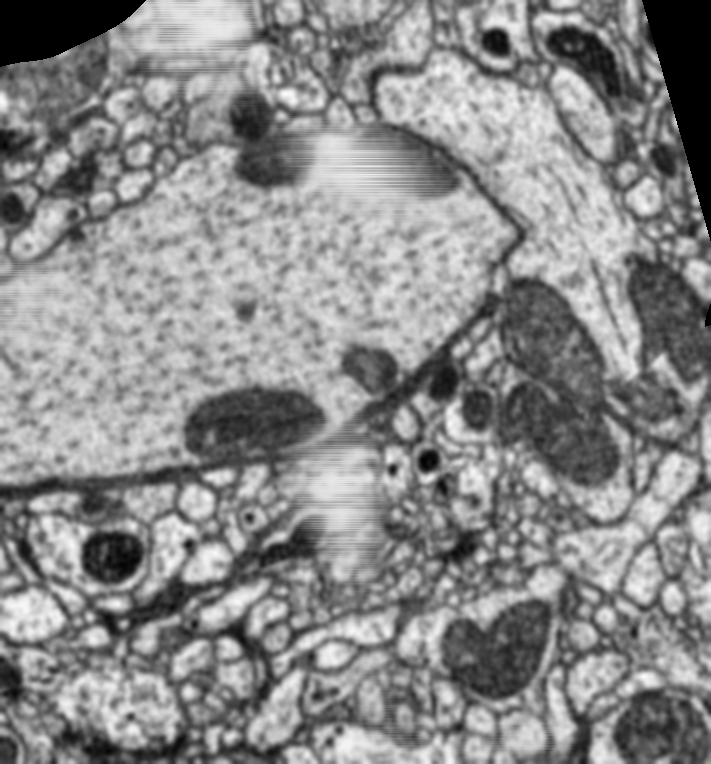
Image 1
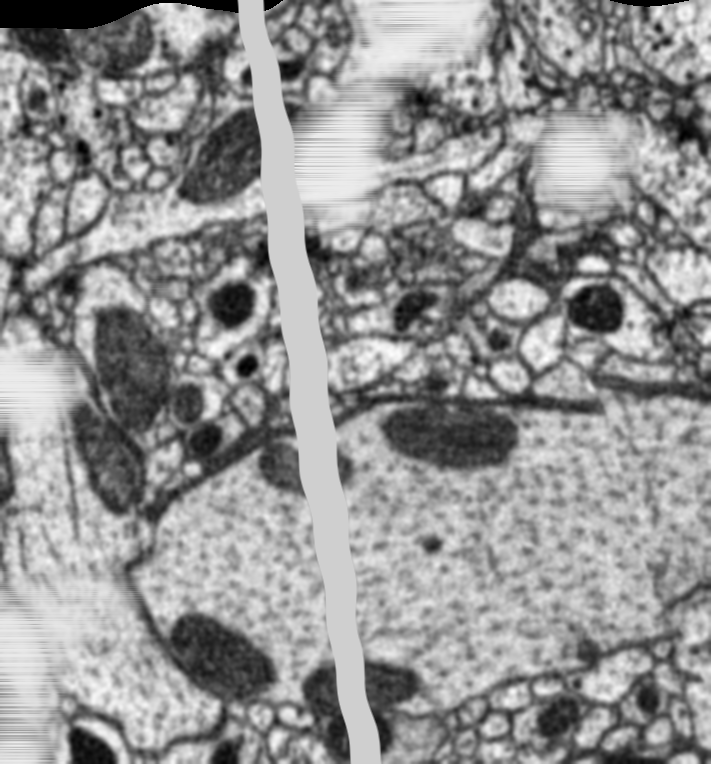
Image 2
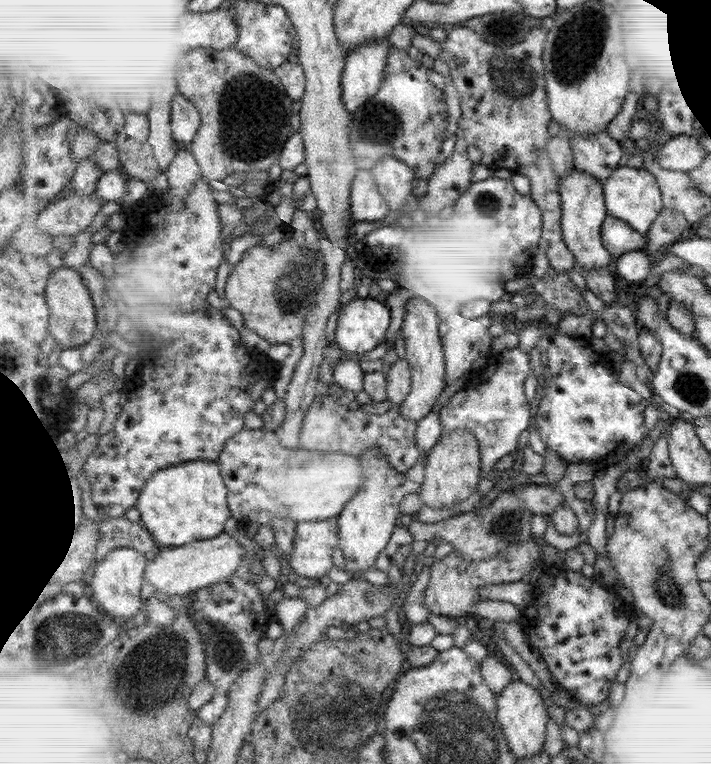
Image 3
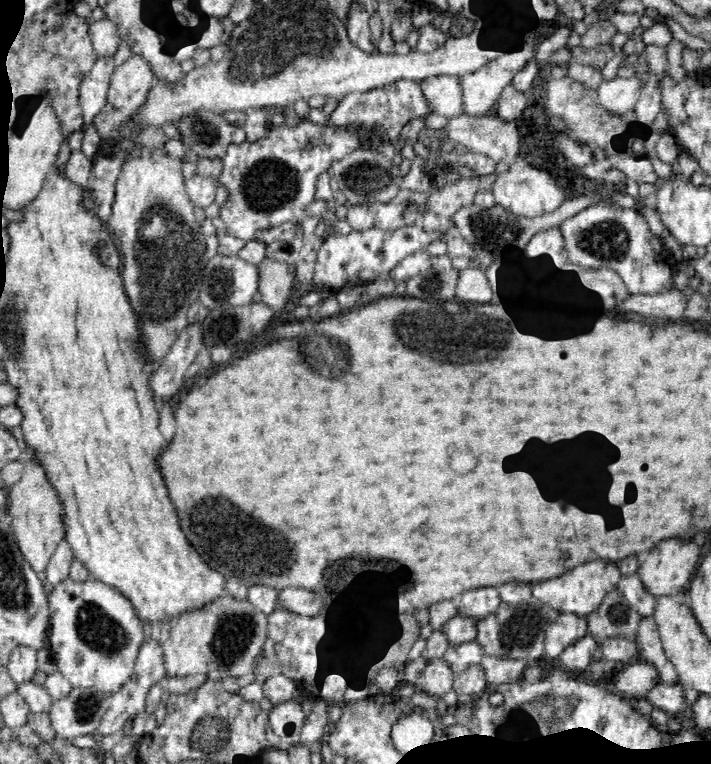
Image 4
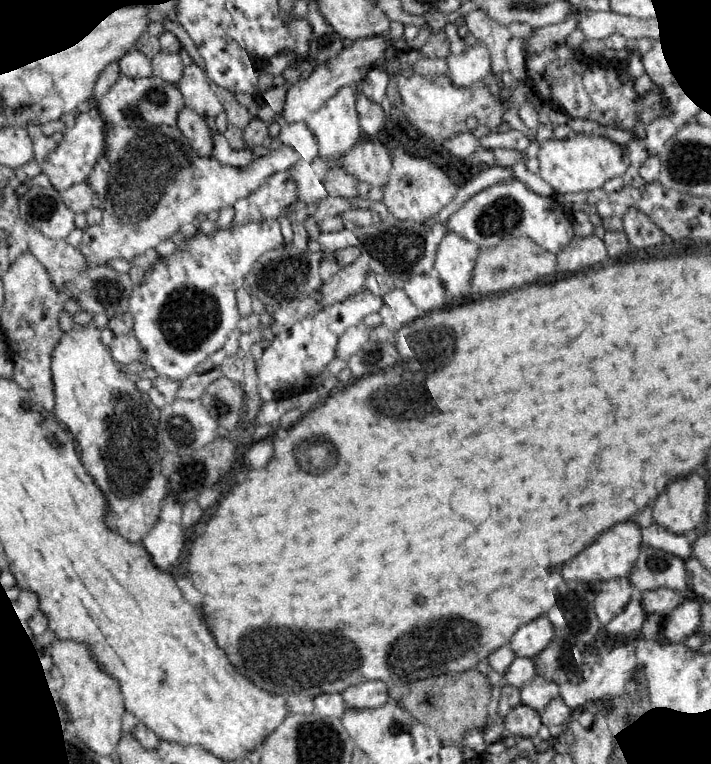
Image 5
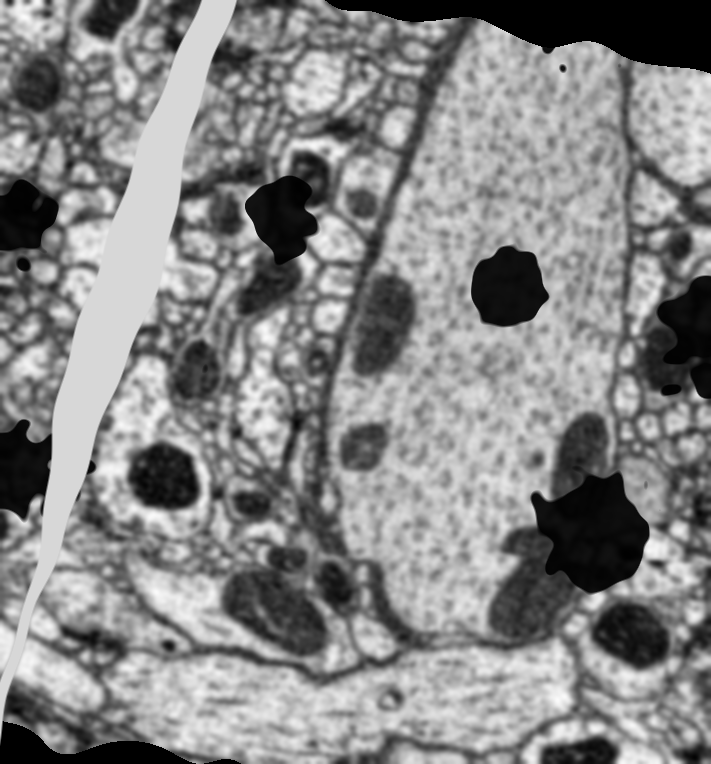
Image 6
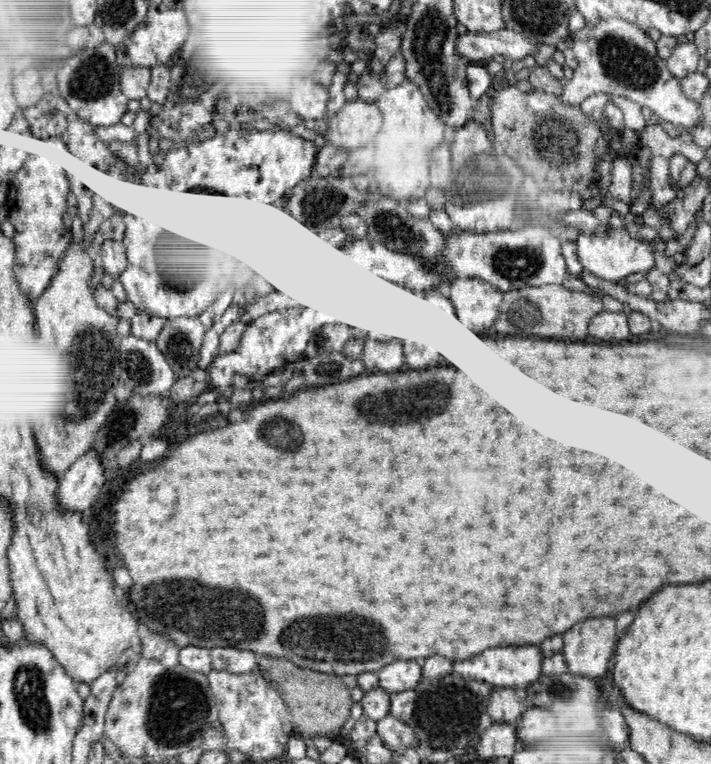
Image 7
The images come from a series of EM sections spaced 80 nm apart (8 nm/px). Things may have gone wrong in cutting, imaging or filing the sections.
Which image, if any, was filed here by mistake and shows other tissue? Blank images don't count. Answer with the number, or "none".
3

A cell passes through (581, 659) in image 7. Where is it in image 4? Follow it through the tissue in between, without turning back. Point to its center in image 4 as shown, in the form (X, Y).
(668, 571)

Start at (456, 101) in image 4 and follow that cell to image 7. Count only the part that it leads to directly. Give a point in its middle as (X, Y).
(355, 124)

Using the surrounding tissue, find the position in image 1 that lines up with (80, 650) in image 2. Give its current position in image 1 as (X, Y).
(531, 144)

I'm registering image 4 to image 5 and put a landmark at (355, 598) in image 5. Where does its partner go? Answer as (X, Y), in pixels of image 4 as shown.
(323, 504)

